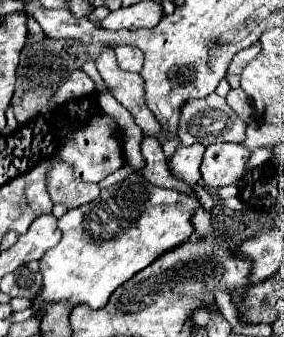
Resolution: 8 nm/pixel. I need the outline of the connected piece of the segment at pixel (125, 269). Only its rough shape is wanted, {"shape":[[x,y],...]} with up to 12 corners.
{"shape":[[141,174],[59,218],[45,304],[103,308],[193,234],[195,198]]}

